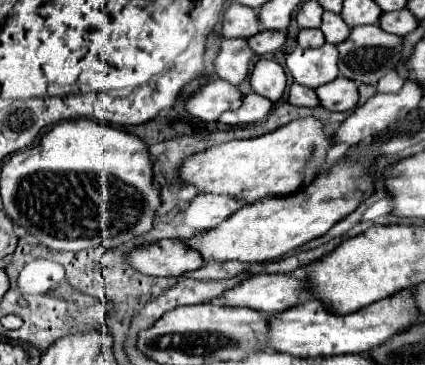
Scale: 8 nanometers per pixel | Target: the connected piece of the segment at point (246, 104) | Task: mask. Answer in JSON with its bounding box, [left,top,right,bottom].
[218,93,272,125]

